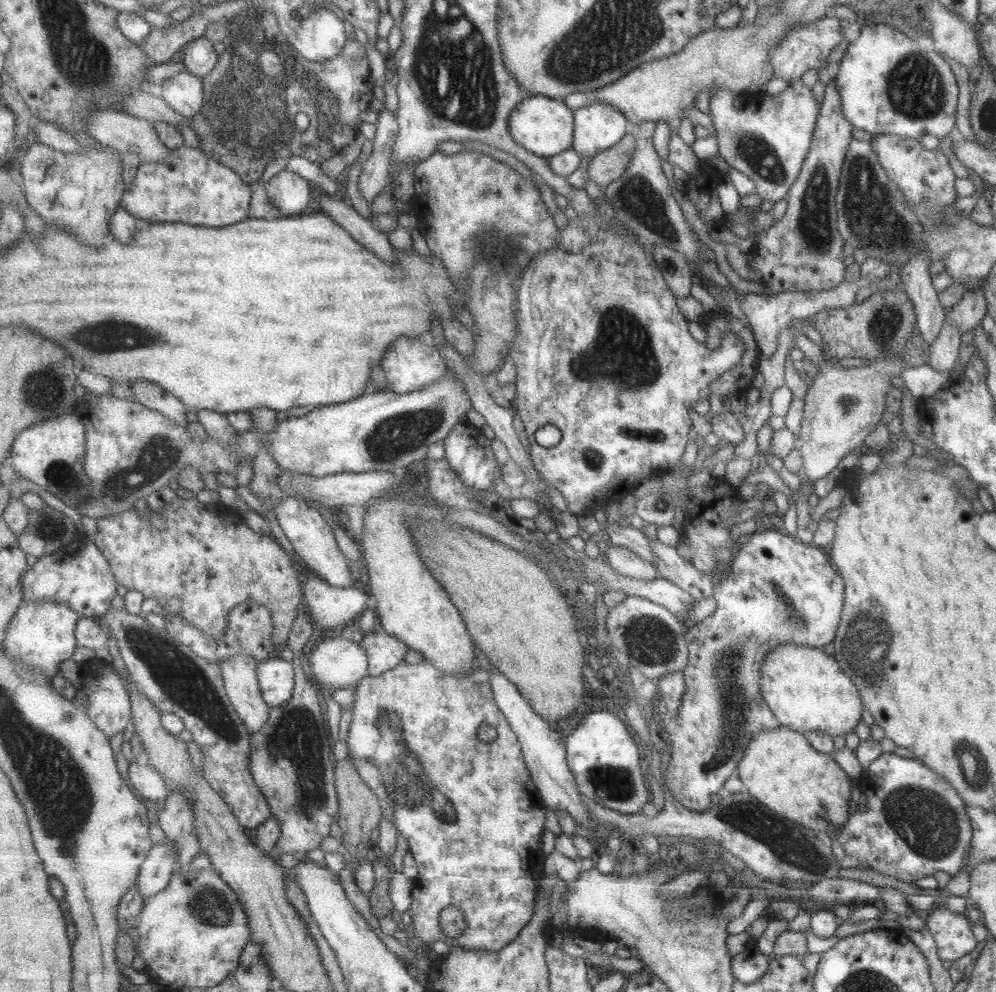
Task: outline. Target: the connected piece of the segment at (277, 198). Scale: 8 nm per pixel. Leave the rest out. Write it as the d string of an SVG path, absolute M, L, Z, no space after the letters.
M283 168L266 183L265 188L275 212L282 216L294 216L309 206L315 187L299 174Z

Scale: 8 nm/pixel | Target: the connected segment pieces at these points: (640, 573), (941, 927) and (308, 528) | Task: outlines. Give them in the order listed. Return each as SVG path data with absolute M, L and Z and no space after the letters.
M611 545L605 552L609 566L617 573L634 579L651 580L658 578L655 565L645 562L632 550Z
M932 908L923 915L923 919L930 925L941 960L954 961L978 950L979 944L971 933L971 924L965 913L957 914L945 908Z
M290 496L276 508L276 516L297 557L305 563L309 572L322 577L332 586L347 588L358 585L354 566L337 546L335 534L320 510L312 508L307 501L299 497Z

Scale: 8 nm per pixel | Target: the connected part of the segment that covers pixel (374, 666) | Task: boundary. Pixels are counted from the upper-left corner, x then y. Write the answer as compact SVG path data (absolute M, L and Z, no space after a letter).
M384 628L365 634L359 643L369 655L367 679L375 679L403 664L405 653L410 649L405 641L391 636Z

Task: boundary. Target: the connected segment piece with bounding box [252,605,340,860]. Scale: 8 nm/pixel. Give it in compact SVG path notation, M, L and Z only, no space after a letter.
M305 605L299 606L297 620L295 620L295 624L291 628L291 634L289 634L289 640L285 644L292 652L291 661L295 666L296 687L293 699L288 704L271 708L269 723L265 724L261 732L252 734L253 778L266 794L273 815L280 820L282 826L279 843L276 850L272 851L272 855L277 860L282 854L295 855L305 851L321 849L322 843L331 834L331 825L335 821L338 822L340 814L340 797L336 789L336 765L338 761L333 758L334 744L329 735L326 714L323 714L317 688L311 685L303 671L303 651L309 647L311 640L308 640L308 637L313 636L313 634L316 634L316 630L307 614Z

